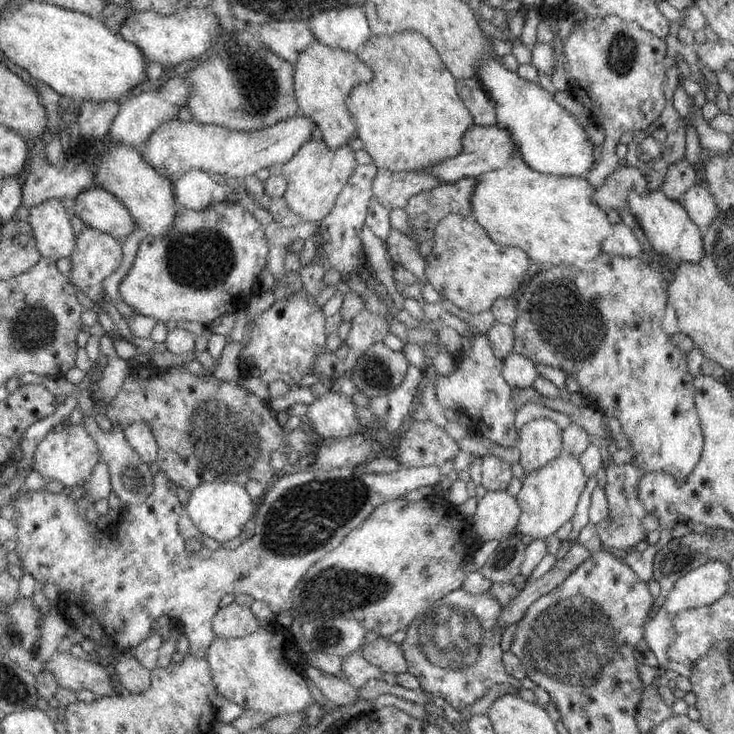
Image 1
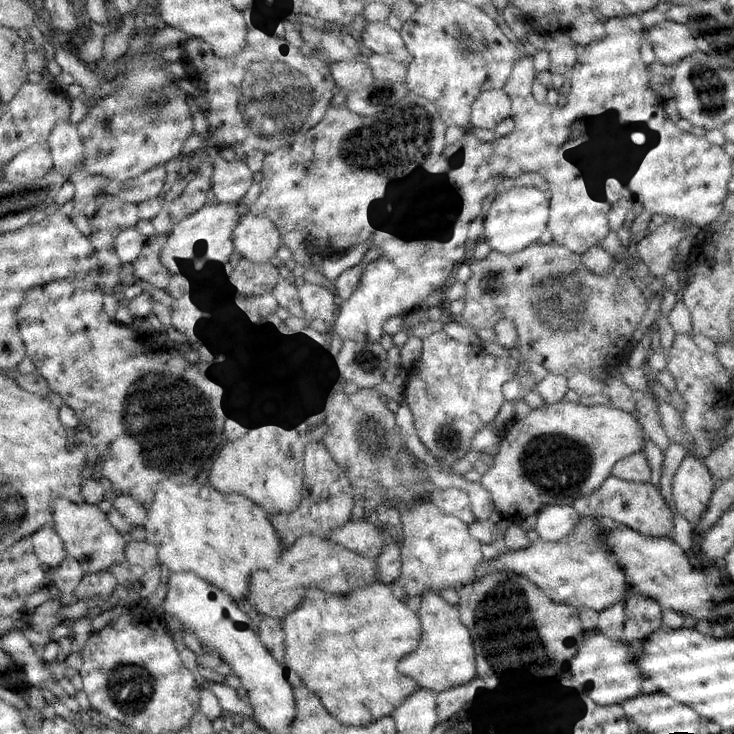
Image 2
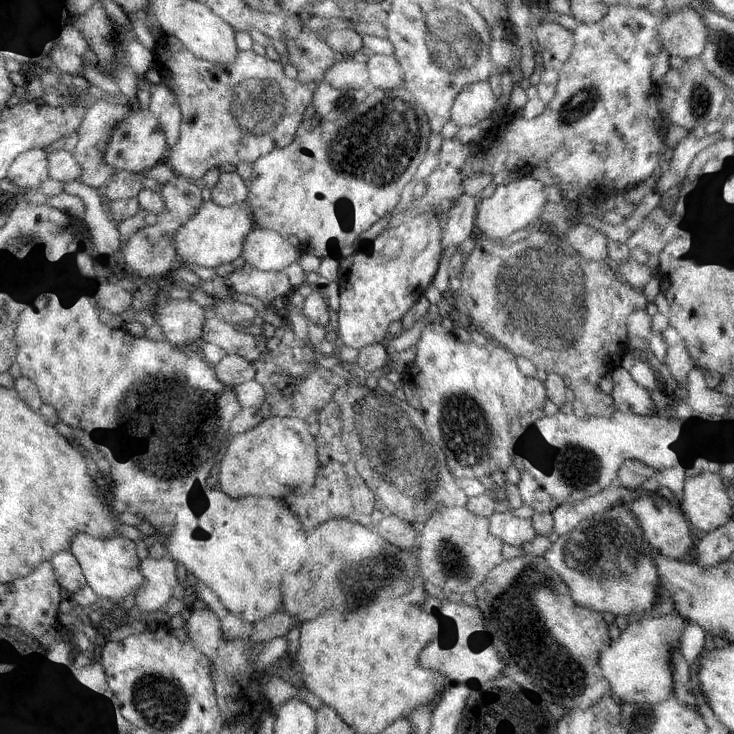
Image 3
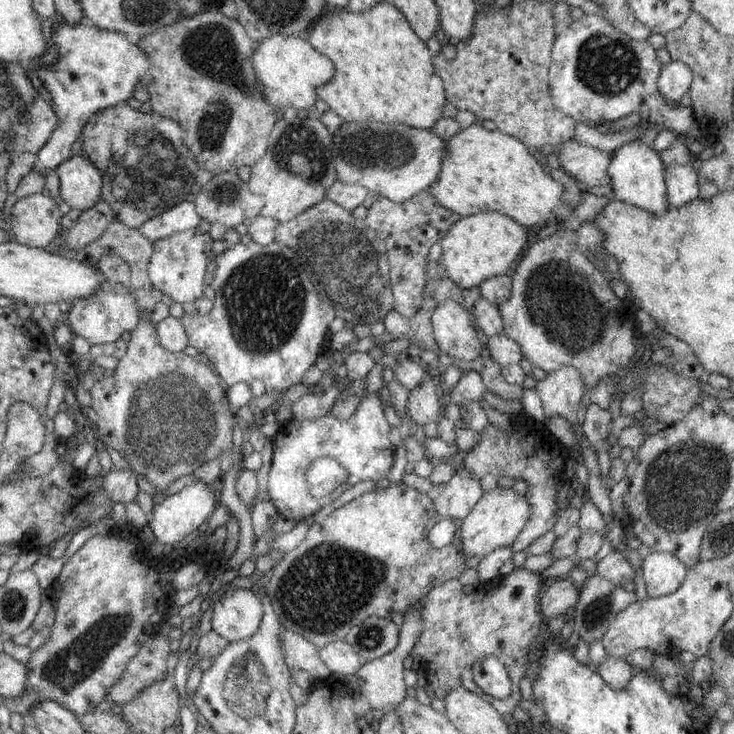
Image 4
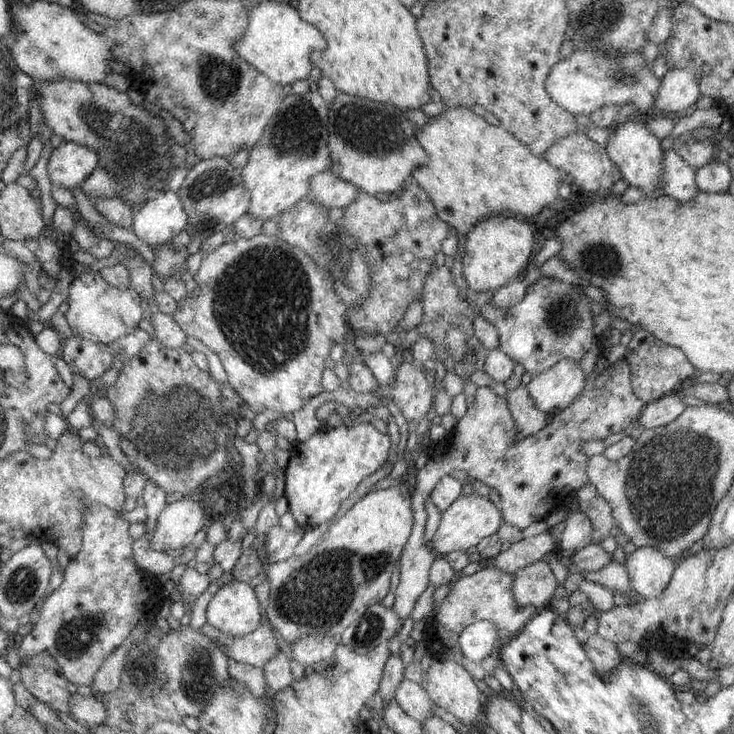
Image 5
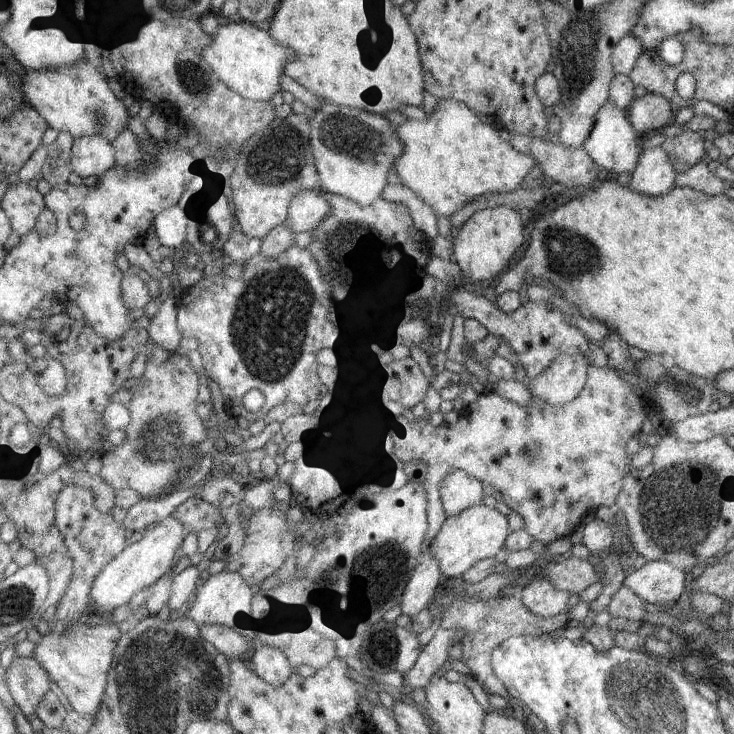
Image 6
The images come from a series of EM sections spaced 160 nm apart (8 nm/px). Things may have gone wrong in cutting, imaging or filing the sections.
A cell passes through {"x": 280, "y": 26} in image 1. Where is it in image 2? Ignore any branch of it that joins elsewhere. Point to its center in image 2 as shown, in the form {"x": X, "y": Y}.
{"x": 448, "y": 703}

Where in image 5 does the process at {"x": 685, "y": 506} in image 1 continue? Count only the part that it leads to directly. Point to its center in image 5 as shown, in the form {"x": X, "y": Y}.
{"x": 664, "y": 487}

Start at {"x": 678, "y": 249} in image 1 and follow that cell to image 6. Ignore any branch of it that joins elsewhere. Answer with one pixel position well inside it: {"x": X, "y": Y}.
{"x": 612, "y": 144}

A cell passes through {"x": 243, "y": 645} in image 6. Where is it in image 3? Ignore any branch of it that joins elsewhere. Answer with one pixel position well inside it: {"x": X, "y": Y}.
{"x": 384, "y": 70}

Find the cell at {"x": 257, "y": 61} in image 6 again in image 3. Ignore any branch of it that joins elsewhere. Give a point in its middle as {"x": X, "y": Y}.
{"x": 463, "y": 652}

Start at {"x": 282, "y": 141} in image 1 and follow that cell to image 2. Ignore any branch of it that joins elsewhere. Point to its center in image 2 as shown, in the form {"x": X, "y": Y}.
{"x": 581, "y": 570}

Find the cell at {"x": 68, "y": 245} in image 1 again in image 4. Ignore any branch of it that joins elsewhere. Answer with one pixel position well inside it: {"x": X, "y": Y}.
{"x": 38, "y": 218}

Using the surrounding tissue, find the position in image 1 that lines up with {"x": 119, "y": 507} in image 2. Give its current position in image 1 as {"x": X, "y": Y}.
{"x": 621, "y": 235}

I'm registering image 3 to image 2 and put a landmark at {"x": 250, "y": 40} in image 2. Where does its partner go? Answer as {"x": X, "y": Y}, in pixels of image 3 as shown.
{"x": 232, "y": 48}

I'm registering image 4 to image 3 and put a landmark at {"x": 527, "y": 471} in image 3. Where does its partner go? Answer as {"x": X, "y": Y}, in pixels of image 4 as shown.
{"x": 220, "y": 257}

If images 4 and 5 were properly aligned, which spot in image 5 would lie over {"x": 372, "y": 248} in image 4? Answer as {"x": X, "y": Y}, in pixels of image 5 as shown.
{"x": 378, "y": 254}

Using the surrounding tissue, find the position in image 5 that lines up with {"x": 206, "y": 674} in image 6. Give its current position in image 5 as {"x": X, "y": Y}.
{"x": 211, "y": 671}

